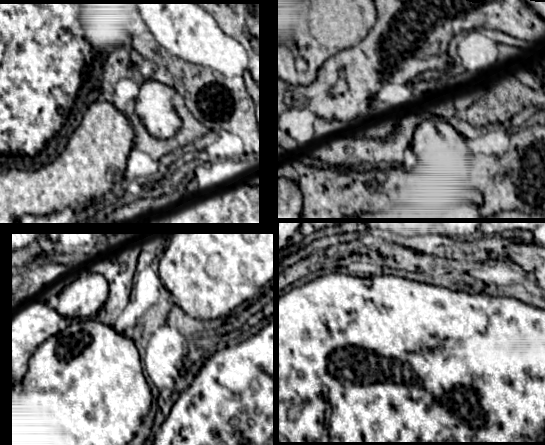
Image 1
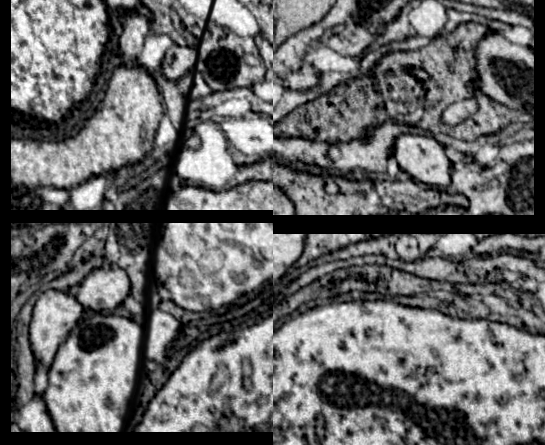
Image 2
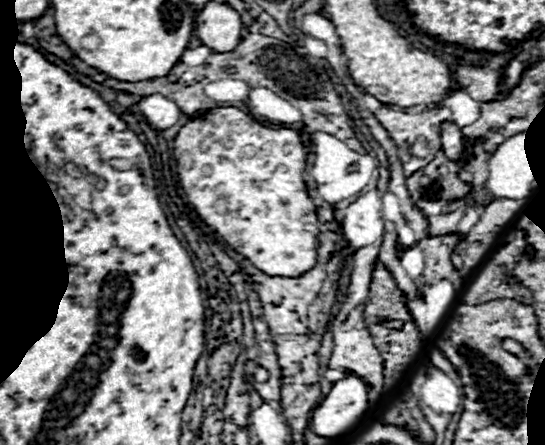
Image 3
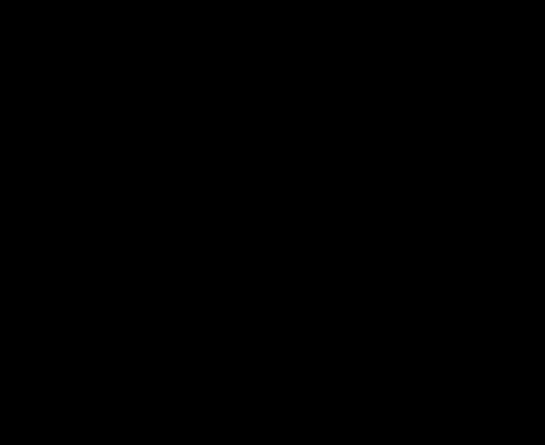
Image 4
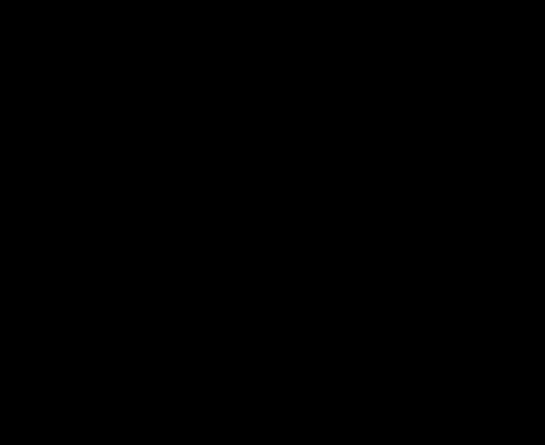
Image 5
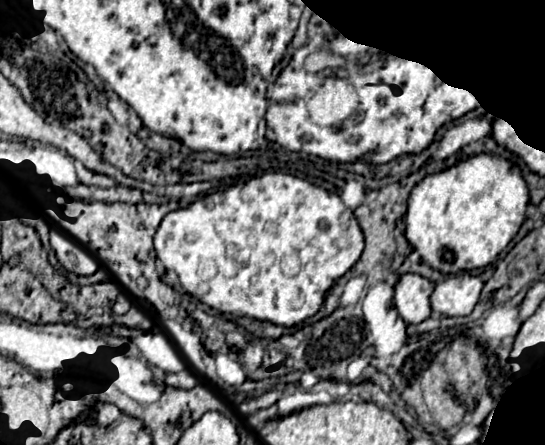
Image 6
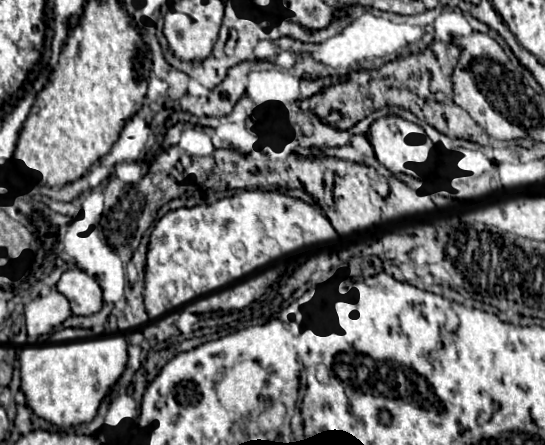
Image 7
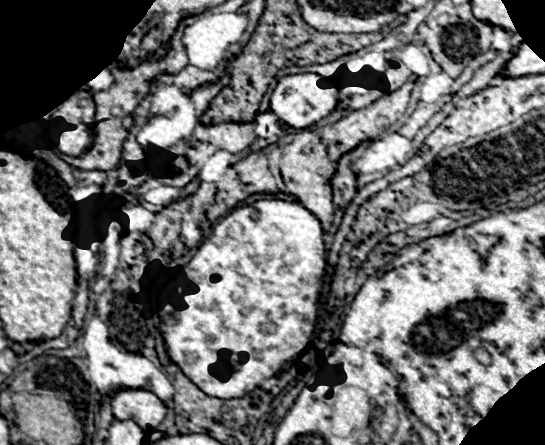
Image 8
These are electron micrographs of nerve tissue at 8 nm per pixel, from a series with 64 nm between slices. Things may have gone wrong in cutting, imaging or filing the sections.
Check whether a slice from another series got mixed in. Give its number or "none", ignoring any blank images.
none

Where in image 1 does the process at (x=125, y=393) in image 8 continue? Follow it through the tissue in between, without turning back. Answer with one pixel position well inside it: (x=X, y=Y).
(x=82, y=299)

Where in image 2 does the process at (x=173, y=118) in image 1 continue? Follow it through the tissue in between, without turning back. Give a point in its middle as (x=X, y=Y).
(x=178, y=60)

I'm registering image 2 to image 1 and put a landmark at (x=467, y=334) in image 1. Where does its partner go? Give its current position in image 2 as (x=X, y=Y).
(x=461, y=357)

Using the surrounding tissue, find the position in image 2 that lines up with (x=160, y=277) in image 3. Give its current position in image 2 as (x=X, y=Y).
(x=324, y=342)

